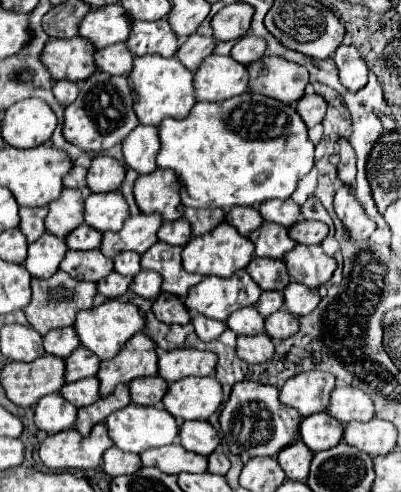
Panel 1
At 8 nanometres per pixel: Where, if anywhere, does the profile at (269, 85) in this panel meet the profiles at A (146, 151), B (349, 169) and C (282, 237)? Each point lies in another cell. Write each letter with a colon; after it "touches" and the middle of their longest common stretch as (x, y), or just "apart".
A: apart
B: apart
C: apart

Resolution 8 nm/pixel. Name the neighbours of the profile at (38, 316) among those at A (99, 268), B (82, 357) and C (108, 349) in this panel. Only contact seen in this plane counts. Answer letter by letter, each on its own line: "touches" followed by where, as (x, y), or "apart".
A: touches (77, 278)
B: apart
C: touches (78, 313)

